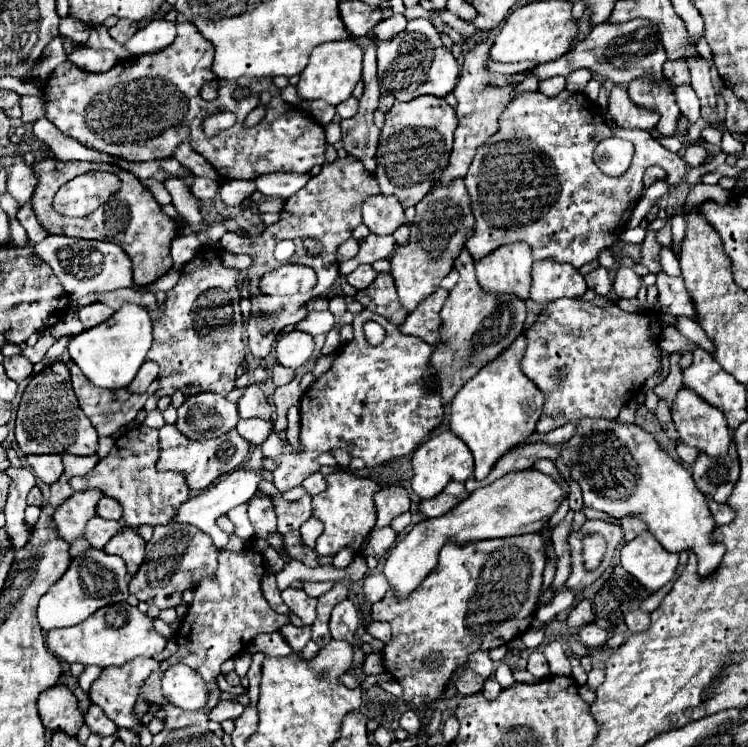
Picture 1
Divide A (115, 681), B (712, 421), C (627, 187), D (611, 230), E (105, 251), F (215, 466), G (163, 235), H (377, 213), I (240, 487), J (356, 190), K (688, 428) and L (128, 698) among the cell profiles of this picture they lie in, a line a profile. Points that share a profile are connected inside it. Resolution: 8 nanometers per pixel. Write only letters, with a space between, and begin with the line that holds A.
A L
B K
C D
E
F
G
H
I
J

